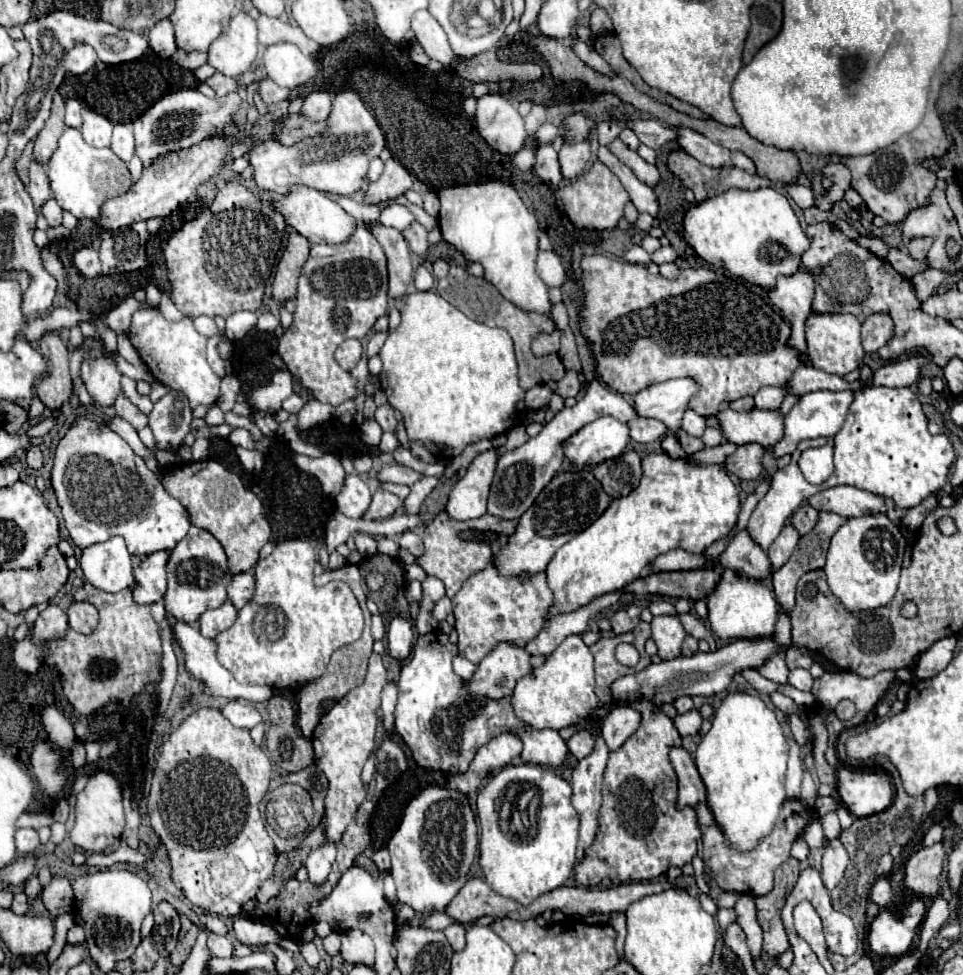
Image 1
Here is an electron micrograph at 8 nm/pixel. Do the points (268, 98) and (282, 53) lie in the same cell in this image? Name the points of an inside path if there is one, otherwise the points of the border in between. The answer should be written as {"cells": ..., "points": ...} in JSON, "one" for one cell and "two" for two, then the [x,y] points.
{"cells":"two","points":[[264,74],[267,75],[270,79],[272,79],[272,81],[276,83],[277,86],[283,87],[287,90],[293,90]]}

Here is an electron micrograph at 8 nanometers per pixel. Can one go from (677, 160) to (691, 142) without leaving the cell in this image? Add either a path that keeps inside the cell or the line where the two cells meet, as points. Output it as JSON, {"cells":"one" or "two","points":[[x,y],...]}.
{"cells":"two","points":[[677,147],[684,149],[686,153],[692,155],[700,163],[708,165],[708,167],[716,169],[737,167],[746,171],[746,173],[757,174]]}

